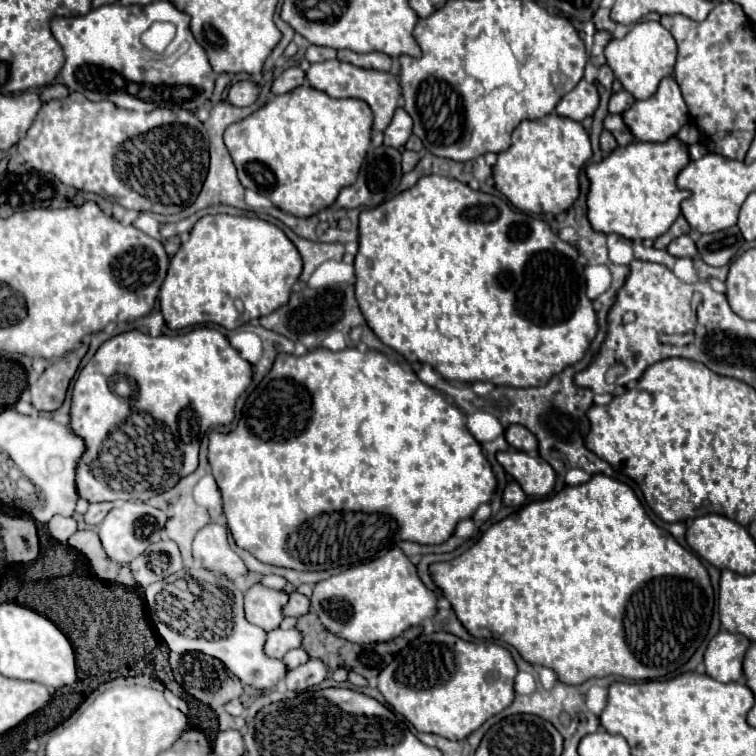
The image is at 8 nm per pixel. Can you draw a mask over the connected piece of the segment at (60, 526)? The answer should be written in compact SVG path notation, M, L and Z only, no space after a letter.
M54 516L50 522L48 522L48 532L52 534L54 540L66 544L68 538L78 530L78 524L72 516Z

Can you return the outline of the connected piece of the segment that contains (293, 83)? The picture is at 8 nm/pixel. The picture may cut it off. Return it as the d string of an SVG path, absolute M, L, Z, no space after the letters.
M294 66L294 68L284 70L284 72L274 80L274 84L272 84L272 92L274 92L274 94L286 94L286 92L290 92L290 90L302 86L304 82L306 82L306 74L304 74L304 70L298 68L298 66Z

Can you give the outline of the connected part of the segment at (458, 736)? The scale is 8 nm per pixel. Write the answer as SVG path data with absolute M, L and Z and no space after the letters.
M432 632L422 634L404 650L400 650L394 662L380 672L378 690L392 706L392 710L412 722L418 732L432 732L448 740L464 740L474 730L478 730L488 718L496 716L512 704L516 674L516 662L504 646L492 642L486 642L484 646L484 642L466 642L448 632Z

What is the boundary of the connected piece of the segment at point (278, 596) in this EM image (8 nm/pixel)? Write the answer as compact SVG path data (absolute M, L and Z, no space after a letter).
M254 584L246 592L244 608L246 608L246 618L264 628L264 630L274 630L280 626L284 614L284 604L288 602L288 594L284 590L272 590L262 584Z

